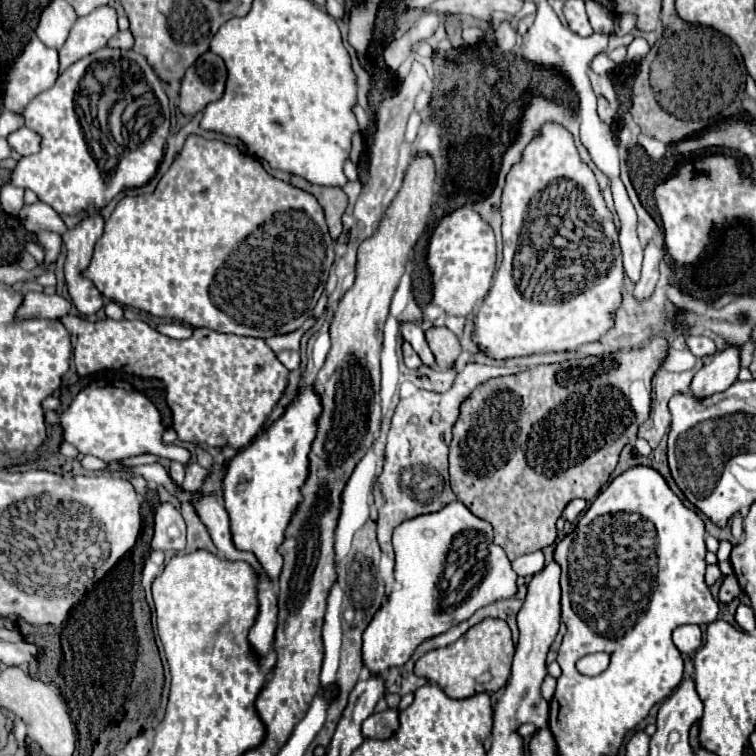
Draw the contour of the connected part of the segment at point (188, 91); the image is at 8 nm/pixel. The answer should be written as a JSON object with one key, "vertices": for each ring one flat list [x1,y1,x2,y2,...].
{"vertices":[[208,51,204,53,182,79,180,87,180,111,184,115,194,115,204,111,212,101,224,95,226,85,226,65,220,55]]}

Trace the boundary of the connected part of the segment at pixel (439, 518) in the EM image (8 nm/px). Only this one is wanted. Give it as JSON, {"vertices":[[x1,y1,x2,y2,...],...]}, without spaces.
{"vertices":[[460,501,446,505,438,513,428,513,428,515,414,517,410,521,404,521,402,525,396,527,392,543,396,553,394,577,400,587,388,597,388,603,376,613,374,621,364,631,362,661,372,675,384,675,390,667,402,667,422,641,434,635,440,635,448,631,452,625,472,617,474,611,478,611,480,607,486,607,498,599,508,599,516,595,518,575,510,567,510,561,504,549,492,541,490,523,478,519]]}

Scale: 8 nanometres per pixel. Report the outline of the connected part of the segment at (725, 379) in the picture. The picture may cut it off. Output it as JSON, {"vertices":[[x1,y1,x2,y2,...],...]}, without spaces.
{"vertices":[[730,347,712,357,690,381,690,395,694,399,706,399,714,393,726,391,738,377,740,371,740,353]]}

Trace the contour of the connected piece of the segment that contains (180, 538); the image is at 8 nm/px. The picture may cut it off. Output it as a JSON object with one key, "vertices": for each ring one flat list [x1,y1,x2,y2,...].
{"vertices":[[162,503,156,509,156,527,152,549,160,551,182,551,186,547,186,525,180,511,170,505]]}

